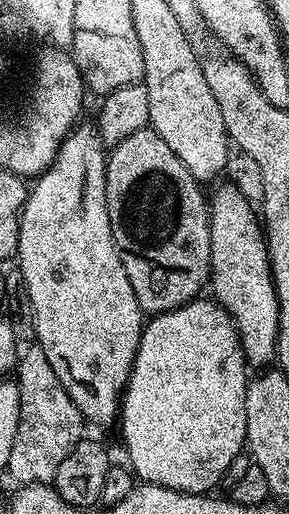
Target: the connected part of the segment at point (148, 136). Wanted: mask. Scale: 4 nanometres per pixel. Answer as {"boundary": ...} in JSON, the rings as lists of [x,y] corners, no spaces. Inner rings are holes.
{"boundary":[[[152,127],[137,129],[115,145],[118,146],[109,150],[106,159],[106,210],[112,239],[143,314],[171,313],[195,300],[202,285],[204,289],[210,260],[208,207],[198,190],[199,182],[190,176],[176,151]]]}

